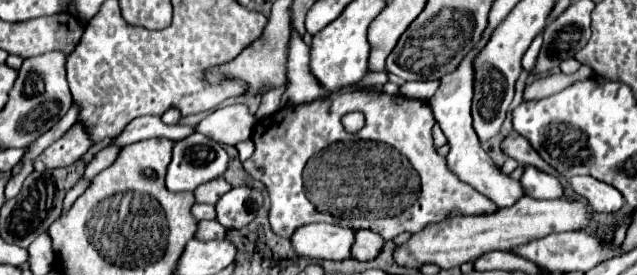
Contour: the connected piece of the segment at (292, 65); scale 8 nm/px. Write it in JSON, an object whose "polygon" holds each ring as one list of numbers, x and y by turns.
{"polygon":[[292,30,290,40,290,58,288,58,288,90,282,98,284,104,298,104,298,102,312,102,318,98,326,98,338,90,324,90,316,78,312,78,312,72,308,70,308,46,304,40]]}

